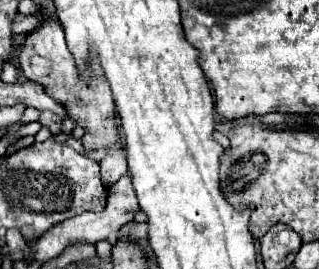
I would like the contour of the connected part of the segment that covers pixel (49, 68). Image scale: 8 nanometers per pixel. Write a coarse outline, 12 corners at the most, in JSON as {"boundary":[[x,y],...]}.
{"boundary":[[44,18],[20,50],[22,76],[42,84],[108,148],[102,184],[126,174],[106,78],[82,82],[62,24]]}

